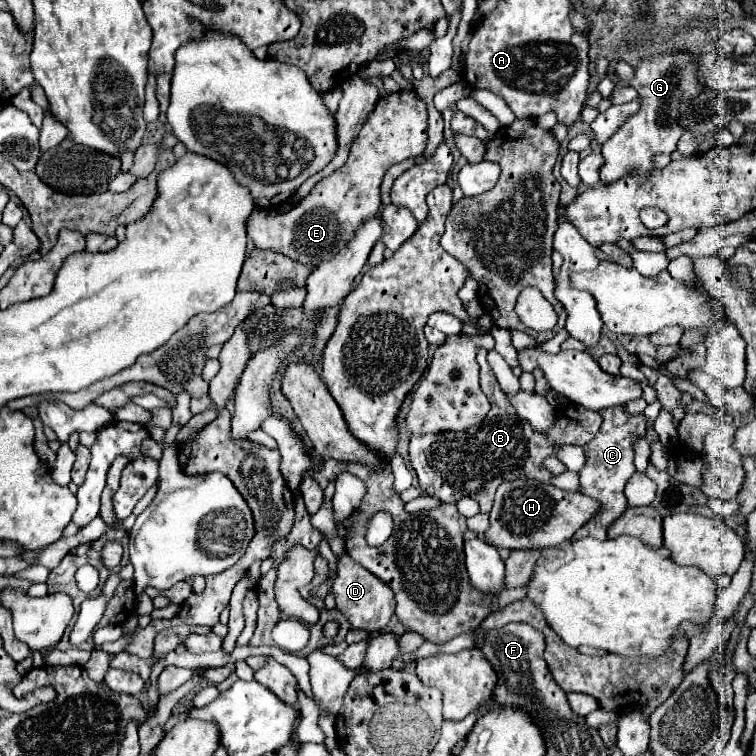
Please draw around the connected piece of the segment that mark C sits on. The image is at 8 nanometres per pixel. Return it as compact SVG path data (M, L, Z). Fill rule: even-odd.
M623 405L619 407L607 407L599 411L603 417L601 429L593 441L583 445L587 463L579 473L579 493L595 499L599 503L599 511L575 533L575 539L581 539L585 535L591 535L595 539L607 539L607 527L627 509L627 499L623 495L623 487L635 473L633 465L633 445L637 439L645 437L645 415L629 415Z

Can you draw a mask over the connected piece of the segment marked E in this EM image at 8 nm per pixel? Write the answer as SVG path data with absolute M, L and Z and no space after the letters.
M415 91L385 95L351 145L349 159L331 177L321 179L311 193L289 213L269 213L257 207L247 221L247 235L263 251L287 255L303 265L333 259L355 235L359 225L373 219L381 207L379 187L385 171L409 157L417 157L427 145L427 107Z

